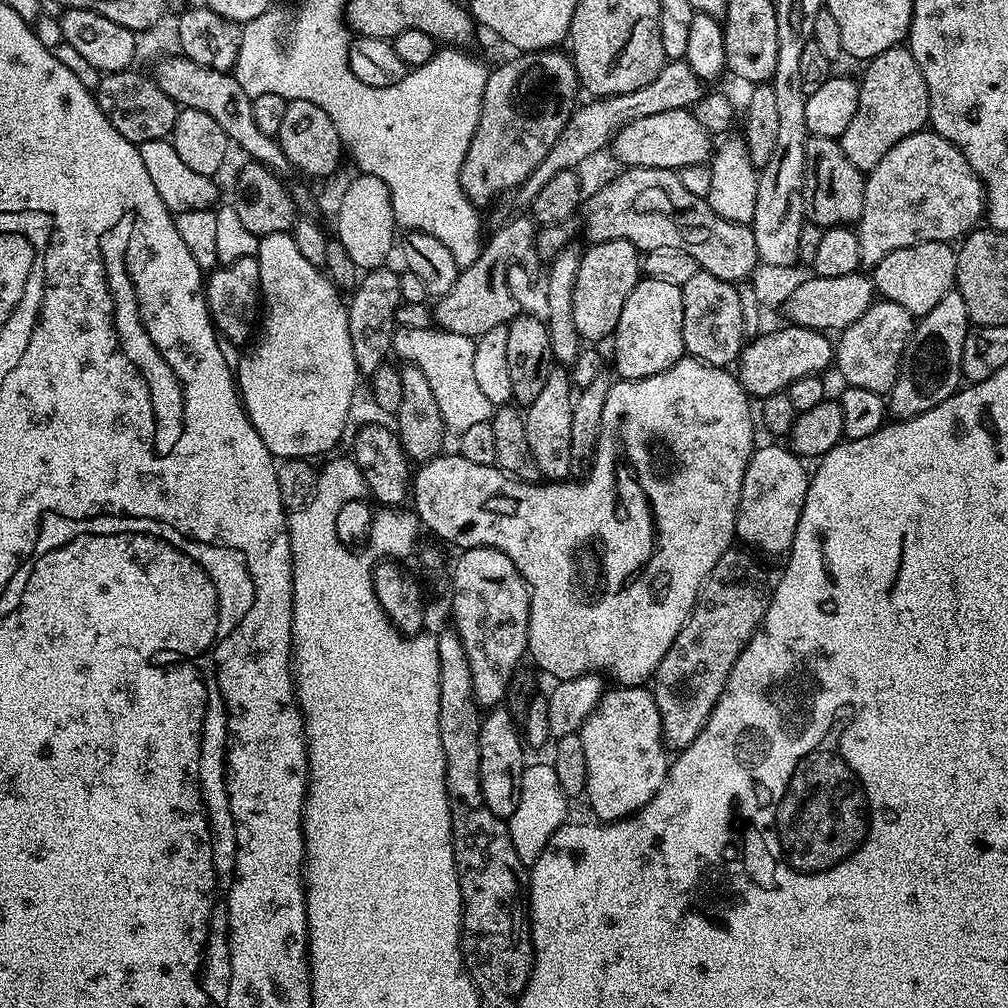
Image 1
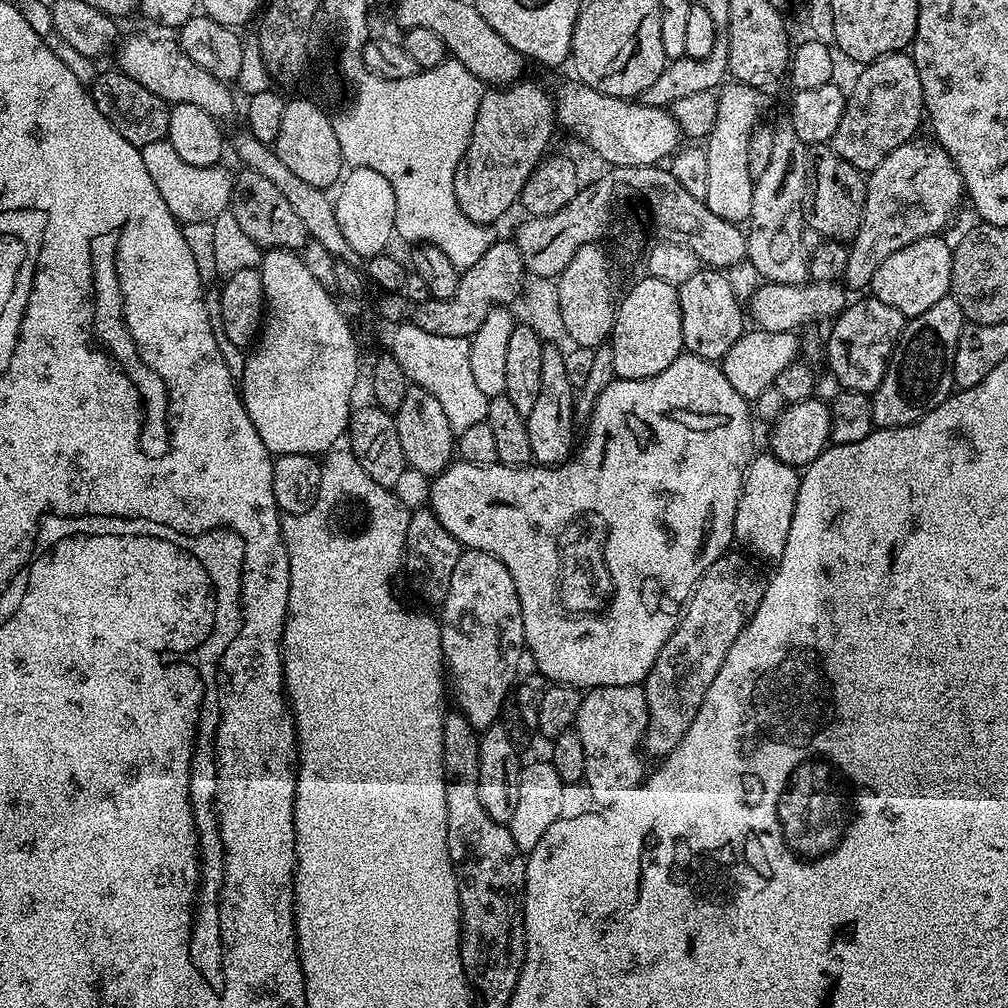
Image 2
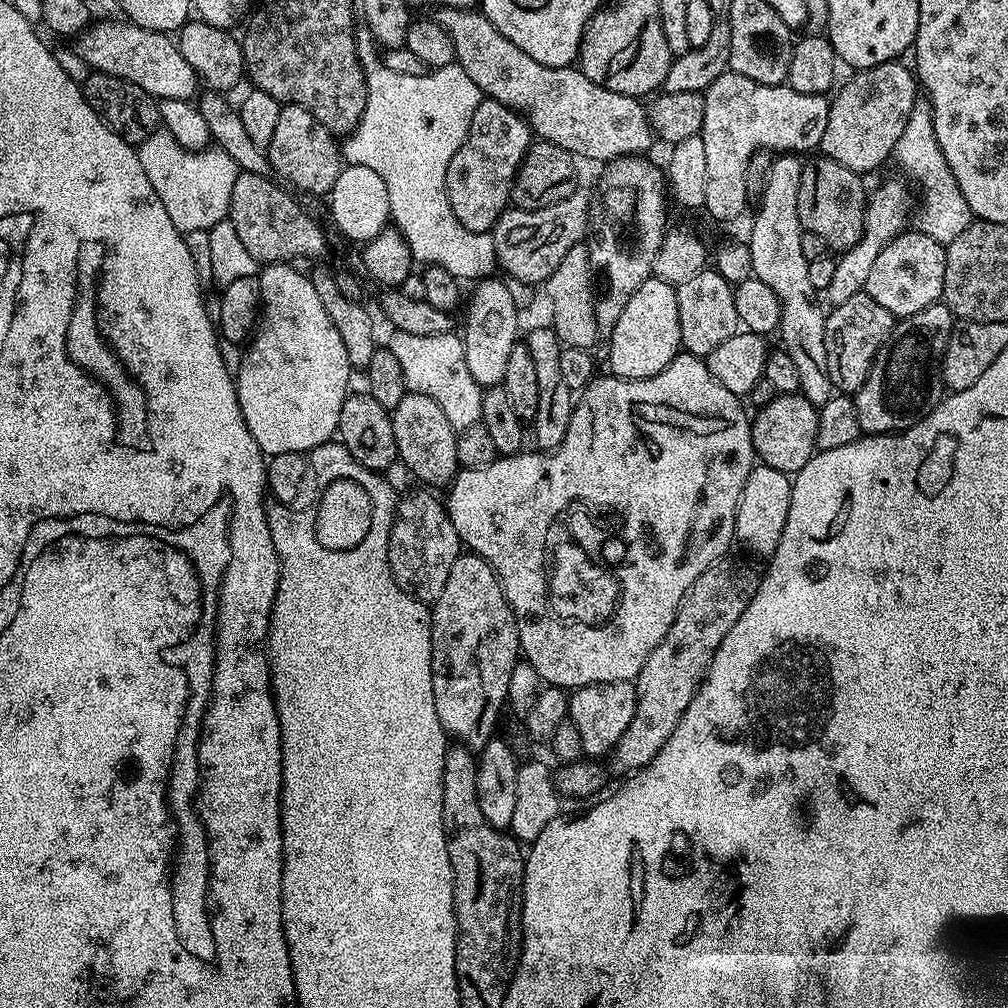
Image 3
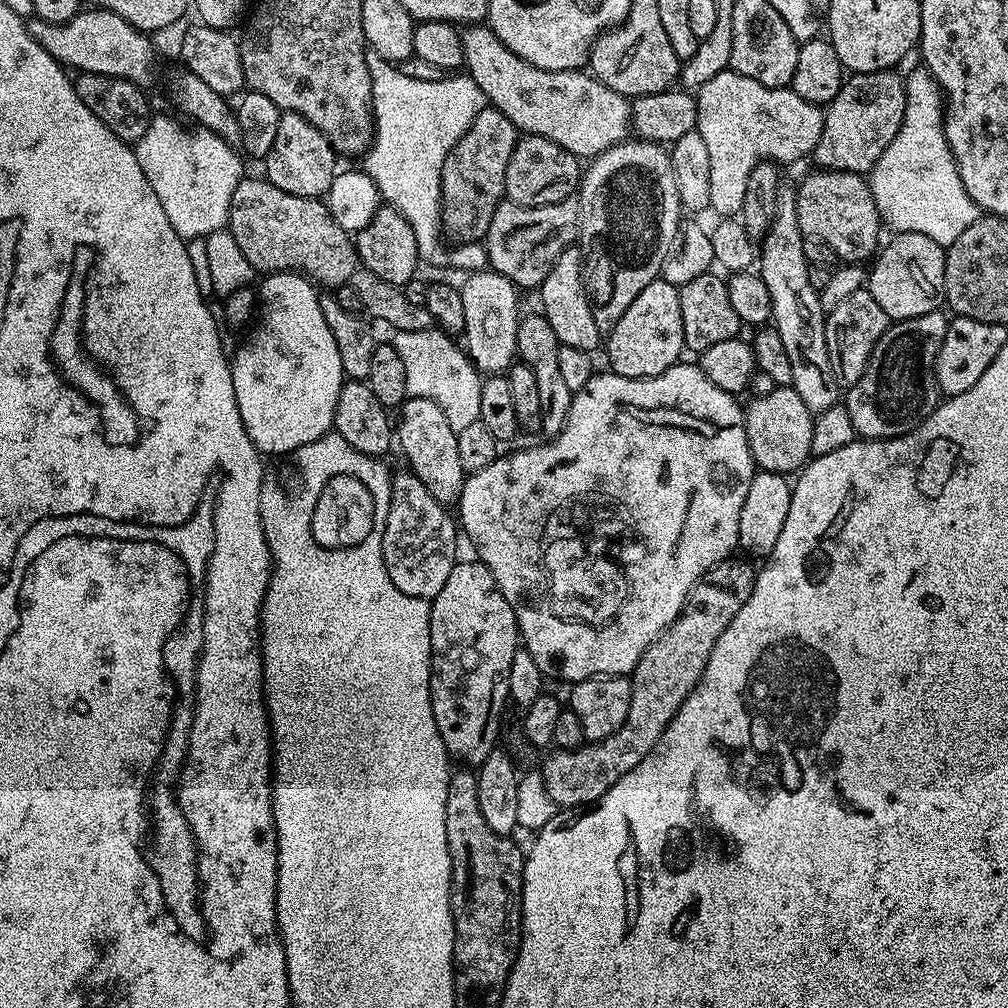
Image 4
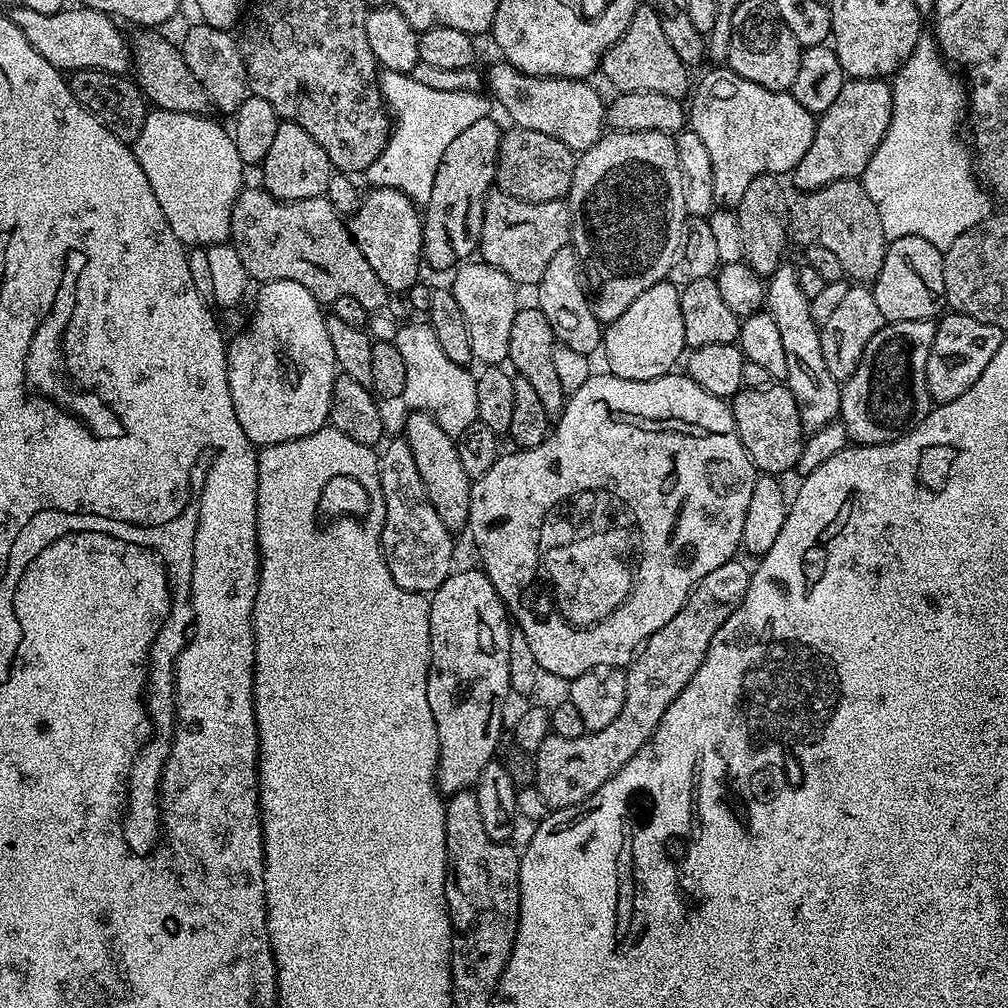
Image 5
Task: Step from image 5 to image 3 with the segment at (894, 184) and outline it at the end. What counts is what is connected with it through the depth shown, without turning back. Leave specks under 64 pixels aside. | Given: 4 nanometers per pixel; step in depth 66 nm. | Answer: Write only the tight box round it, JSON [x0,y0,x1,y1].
[894,99,974,246]

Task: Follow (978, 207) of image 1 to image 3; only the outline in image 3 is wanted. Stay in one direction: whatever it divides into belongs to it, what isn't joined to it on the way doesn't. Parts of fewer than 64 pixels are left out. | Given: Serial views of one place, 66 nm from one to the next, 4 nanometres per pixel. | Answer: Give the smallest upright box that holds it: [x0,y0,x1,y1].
[826,179,914,306]

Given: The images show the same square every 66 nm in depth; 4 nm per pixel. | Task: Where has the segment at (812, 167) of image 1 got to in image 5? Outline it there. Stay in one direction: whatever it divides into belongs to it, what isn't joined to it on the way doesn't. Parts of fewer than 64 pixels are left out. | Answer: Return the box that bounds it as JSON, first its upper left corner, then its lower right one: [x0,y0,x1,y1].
[788,179,890,282]

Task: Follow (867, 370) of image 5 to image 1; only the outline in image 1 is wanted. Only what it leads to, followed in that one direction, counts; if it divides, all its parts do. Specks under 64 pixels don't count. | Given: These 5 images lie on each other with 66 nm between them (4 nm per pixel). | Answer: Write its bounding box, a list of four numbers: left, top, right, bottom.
[886,291,970,418]

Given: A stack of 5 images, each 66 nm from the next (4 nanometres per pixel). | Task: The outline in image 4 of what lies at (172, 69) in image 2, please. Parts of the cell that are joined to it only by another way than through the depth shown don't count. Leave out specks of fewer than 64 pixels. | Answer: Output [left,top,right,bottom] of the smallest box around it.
[27,7,156,86]

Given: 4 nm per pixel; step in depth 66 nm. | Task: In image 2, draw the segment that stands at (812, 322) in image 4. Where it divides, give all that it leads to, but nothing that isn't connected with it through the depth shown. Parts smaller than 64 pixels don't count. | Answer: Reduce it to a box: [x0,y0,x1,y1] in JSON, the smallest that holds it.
[746,126,810,284]

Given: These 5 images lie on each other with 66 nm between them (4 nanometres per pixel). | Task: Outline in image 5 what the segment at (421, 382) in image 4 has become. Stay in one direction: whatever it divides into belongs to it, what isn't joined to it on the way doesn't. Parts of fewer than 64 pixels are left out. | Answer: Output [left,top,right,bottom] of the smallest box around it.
[394,322,478,438]

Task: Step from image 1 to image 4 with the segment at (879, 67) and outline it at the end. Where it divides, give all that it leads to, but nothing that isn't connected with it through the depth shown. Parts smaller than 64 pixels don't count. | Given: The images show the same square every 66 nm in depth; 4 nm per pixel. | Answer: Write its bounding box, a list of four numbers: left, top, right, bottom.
[814,70,906,174]

